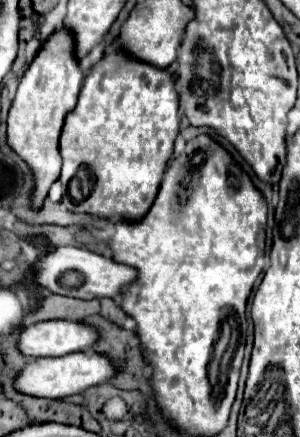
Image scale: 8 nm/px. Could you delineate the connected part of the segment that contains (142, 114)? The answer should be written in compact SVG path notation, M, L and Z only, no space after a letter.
M112 52L108 58L100 60L90 76L86 76L82 90L80 90L80 98L76 108L68 114L66 124L62 128L62 136L60 136L60 154L62 154L62 174L60 174L60 182L64 186L64 196L72 202L76 212L86 212L86 214L94 214L94 216L104 216L104 218L112 218L112 216L120 216L124 220L142 220L142 214L148 212L148 208L152 206L152 200L156 198L156 192L160 188L160 180L162 174L166 170L166 162L172 156L172 148L174 148L174 140L178 136L178 126L180 126L180 116L178 116L178 94L174 88L174 76L168 74L168 70L160 70L154 68L150 64L138 62L130 56L126 56L124 52Z

